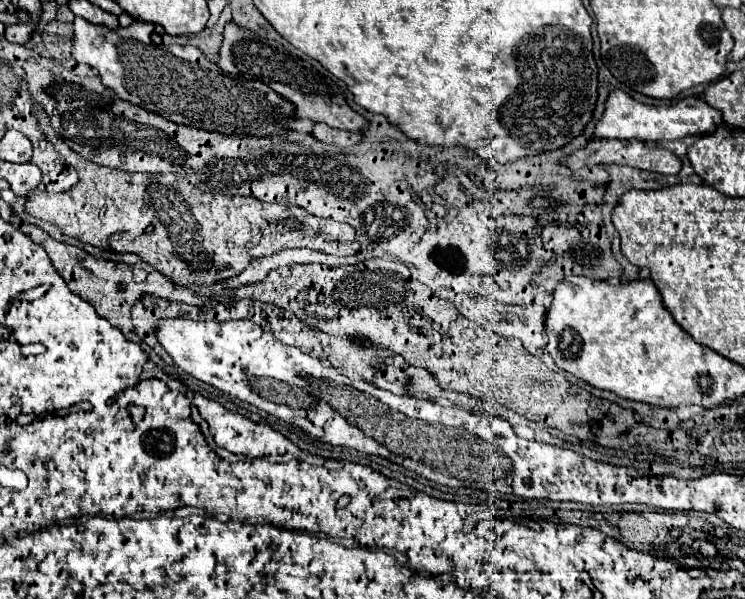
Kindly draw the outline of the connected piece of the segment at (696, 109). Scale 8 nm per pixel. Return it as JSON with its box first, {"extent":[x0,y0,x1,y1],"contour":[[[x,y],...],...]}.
{"extent":[594,88,722,142],"contour":[[[614,88],[610,90],[606,104],[604,104],[604,114],[600,122],[594,128],[594,138],[618,138],[618,140],[640,140],[640,142],[662,142],[662,140],[676,140],[684,138],[688,134],[704,134],[712,132],[718,124],[722,124],[722,114],[720,110],[708,106],[696,96],[682,98],[674,106],[652,106],[638,102],[630,98],[626,92]]]}

